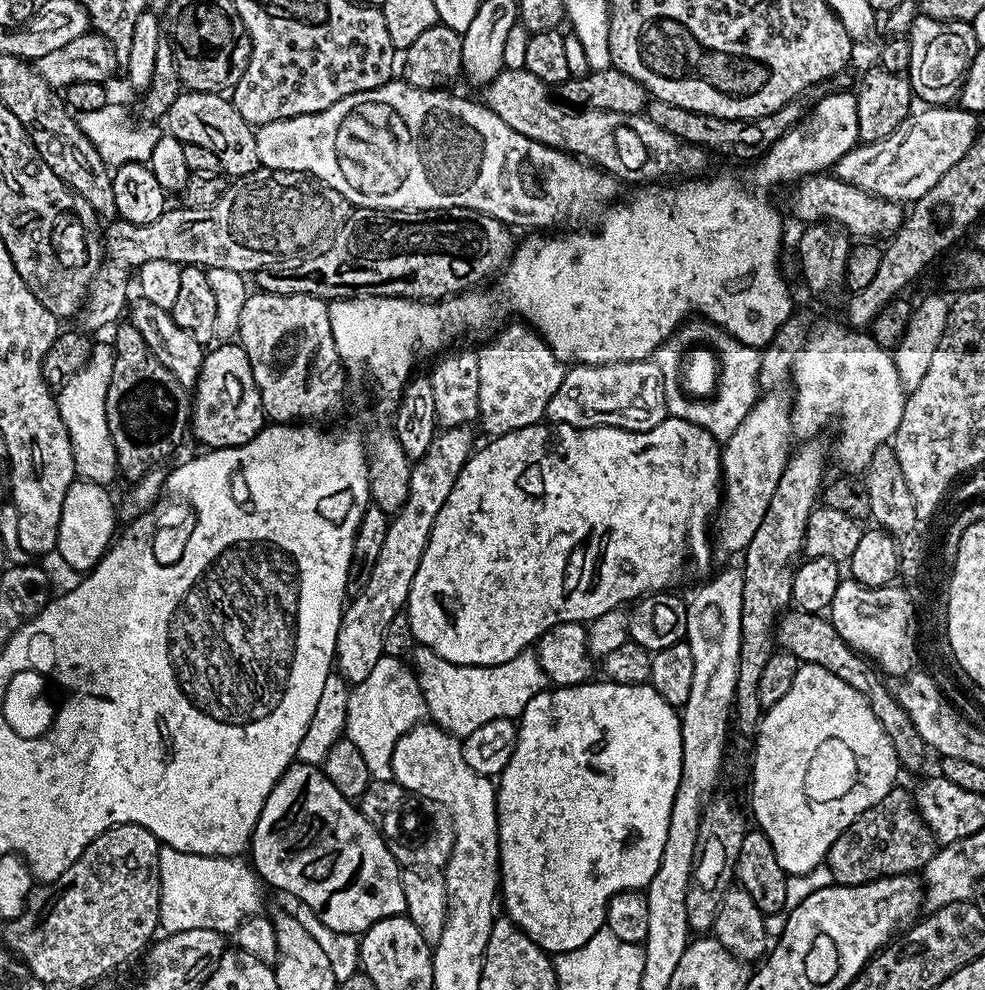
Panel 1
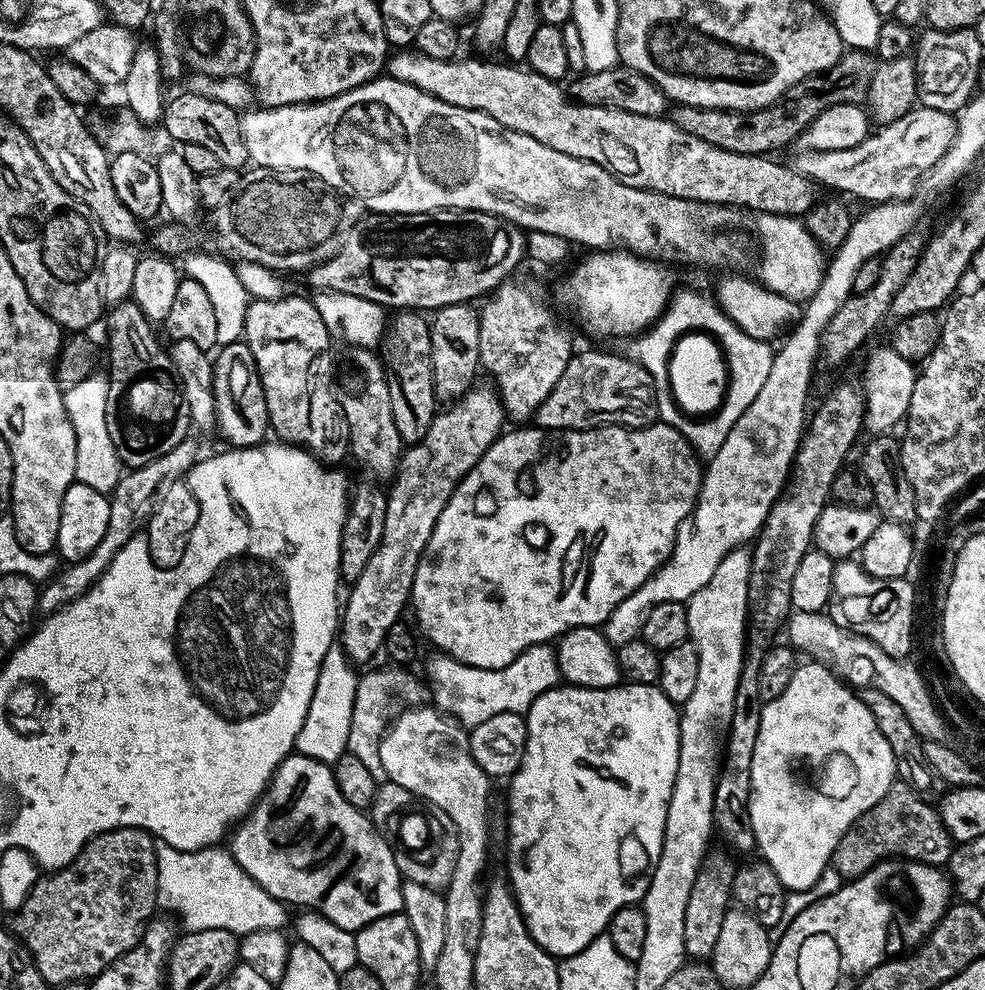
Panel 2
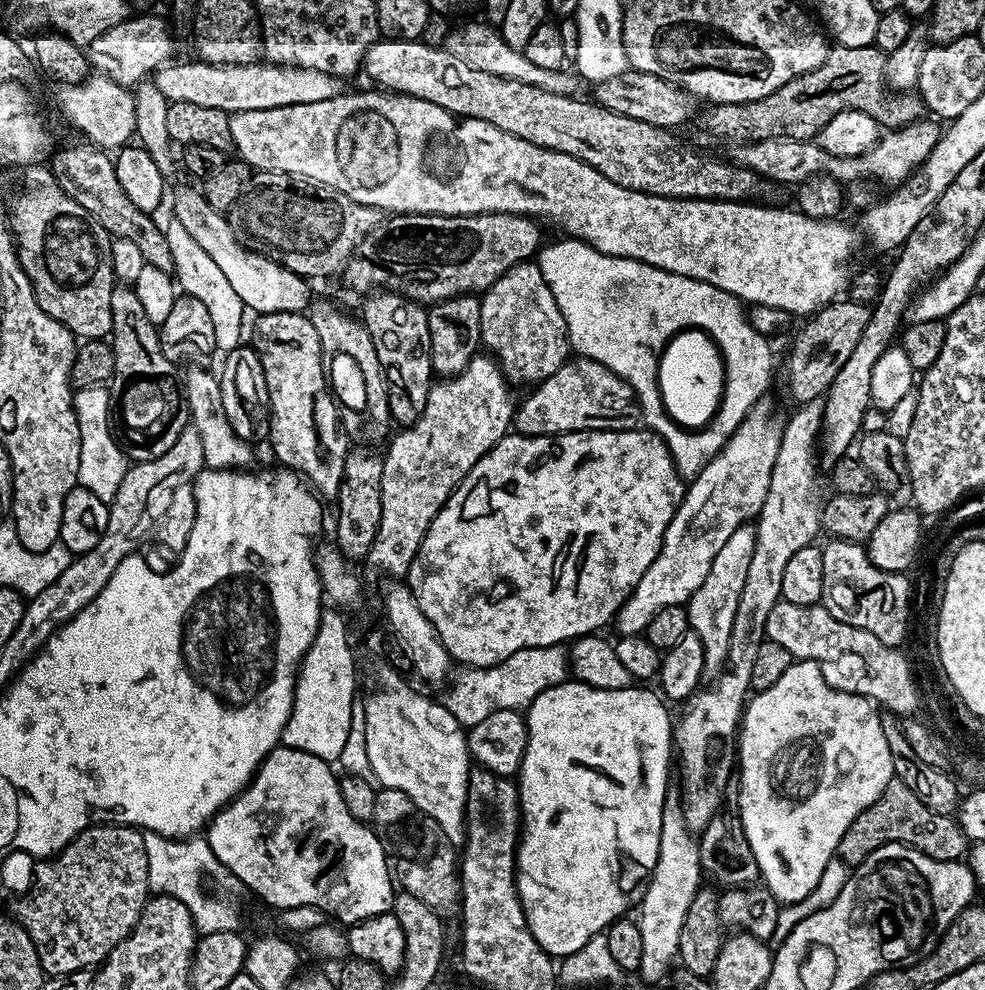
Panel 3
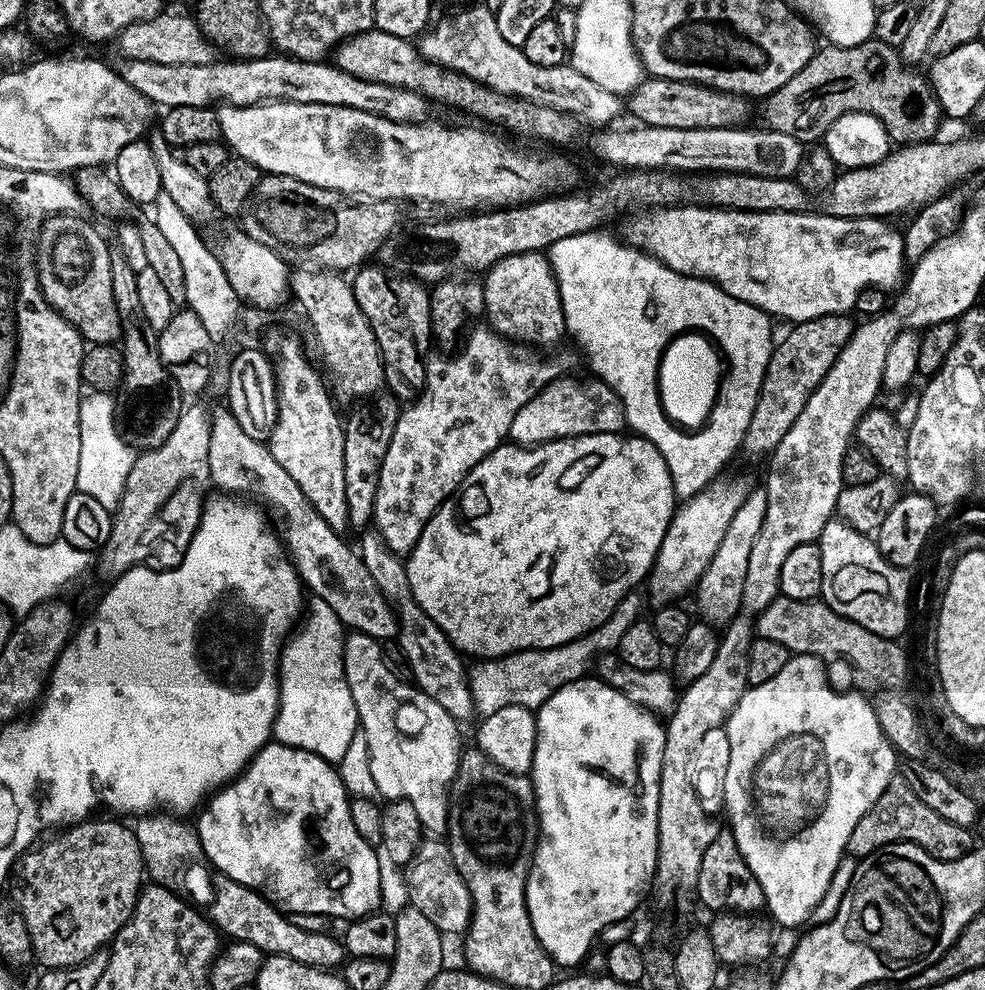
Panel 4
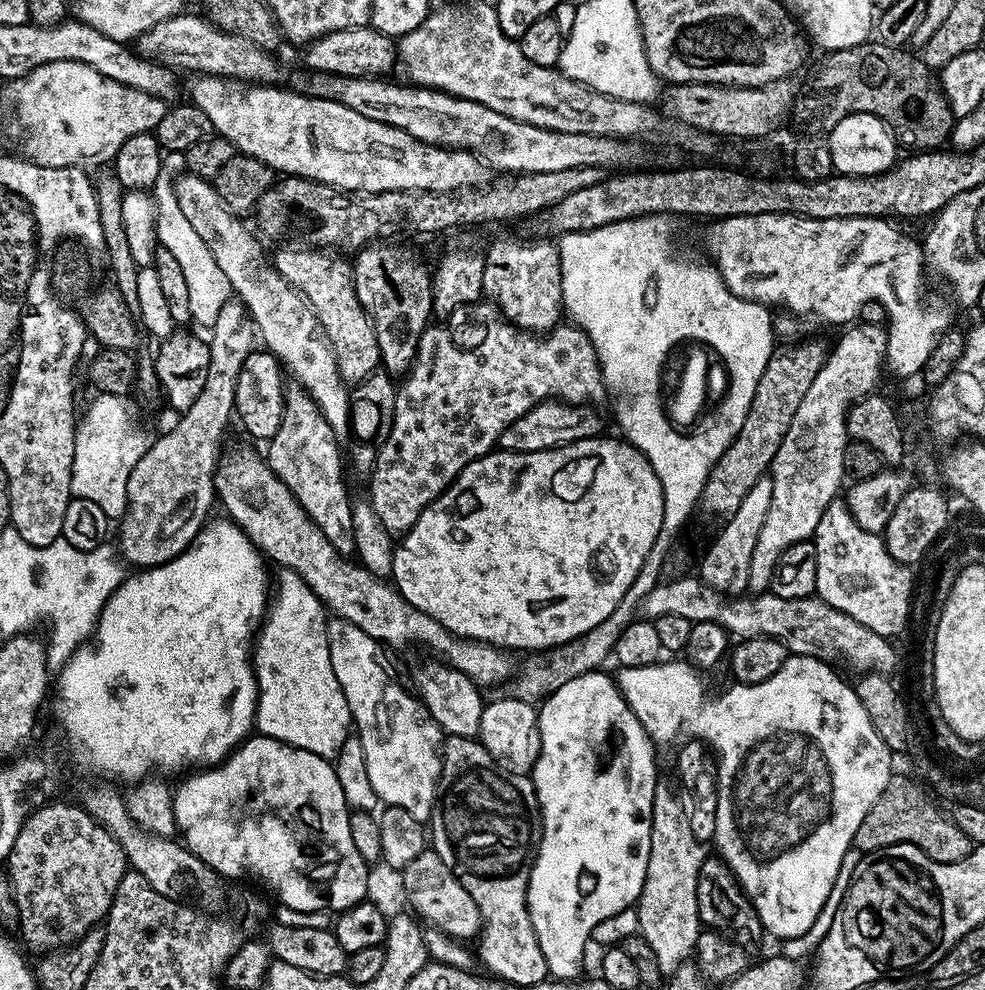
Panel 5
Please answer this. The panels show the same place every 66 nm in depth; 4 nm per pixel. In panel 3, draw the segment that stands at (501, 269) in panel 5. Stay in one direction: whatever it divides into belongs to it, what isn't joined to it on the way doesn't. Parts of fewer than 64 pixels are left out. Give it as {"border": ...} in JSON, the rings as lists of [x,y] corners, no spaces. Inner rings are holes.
{"border":[[[536,263],[515,264],[480,296],[480,338],[513,385],[535,386],[550,378],[569,359],[570,345],[562,310],[558,310],[558,302],[554,302],[554,294],[550,294],[550,286],[546,286],[546,278],[542,278],[542,270]]]}

